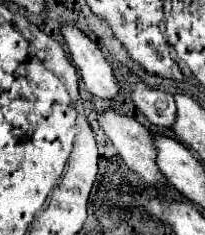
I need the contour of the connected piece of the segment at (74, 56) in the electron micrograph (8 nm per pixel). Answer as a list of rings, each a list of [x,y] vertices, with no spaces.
[[[65,22],[61,26],[61,34],[71,50],[71,60],[83,76],[87,90],[99,98],[115,98],[119,94],[119,84],[99,46],[73,22]]]

